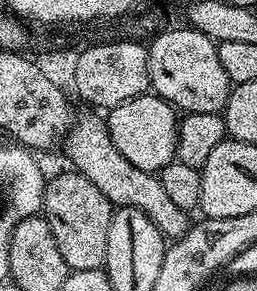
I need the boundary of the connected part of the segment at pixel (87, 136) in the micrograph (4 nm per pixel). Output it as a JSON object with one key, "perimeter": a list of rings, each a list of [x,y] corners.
{"perimeter":[[[81,117],[72,122],[69,130],[63,137],[65,153],[69,156],[69,161],[76,172],[82,173],[115,207],[123,209],[138,209],[151,219],[158,231],[167,239],[182,237],[189,230],[191,224],[190,214],[186,210],[176,206],[167,196],[167,191],[163,191],[163,183],[160,176],[139,171],[139,167],[127,163],[119,151],[111,143],[109,126],[104,120],[97,117]]]}

